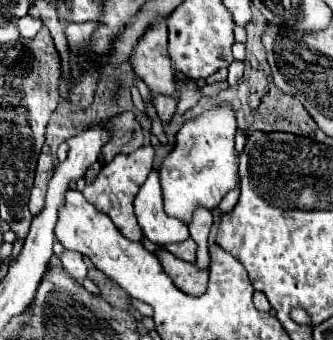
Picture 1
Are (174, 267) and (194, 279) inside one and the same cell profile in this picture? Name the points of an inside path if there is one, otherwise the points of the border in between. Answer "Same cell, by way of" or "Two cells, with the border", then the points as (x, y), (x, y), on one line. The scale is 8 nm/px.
Same cell, by way of (184, 274)

